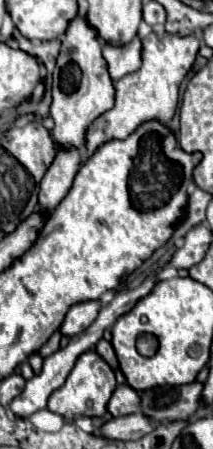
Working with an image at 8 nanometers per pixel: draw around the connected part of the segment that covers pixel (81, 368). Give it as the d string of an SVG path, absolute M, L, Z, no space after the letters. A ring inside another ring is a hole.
M87 350L77 358L65 384L51 394L49 410L55 414L61 414L67 420L77 418L77 416L103 416L107 412L105 406L107 406L115 386L117 386L115 374L109 368L109 364L95 350Z

